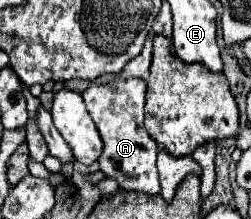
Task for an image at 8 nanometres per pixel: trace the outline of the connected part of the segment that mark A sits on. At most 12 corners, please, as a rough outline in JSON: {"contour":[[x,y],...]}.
{"contour":[[116,78],[82,96],[124,190],[160,192],[144,130],[146,82]]}

